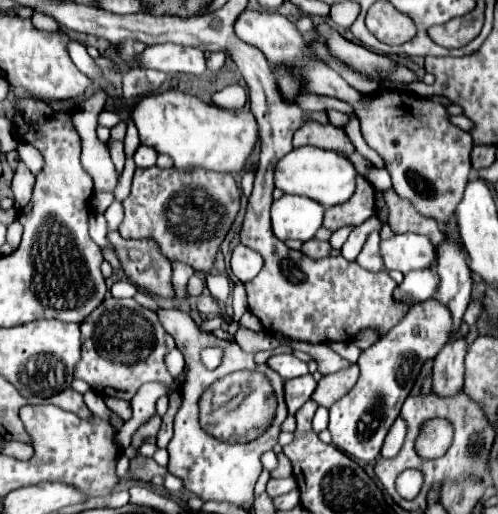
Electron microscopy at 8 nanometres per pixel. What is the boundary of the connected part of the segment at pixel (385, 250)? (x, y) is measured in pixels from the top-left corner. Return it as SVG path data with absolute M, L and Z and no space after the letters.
M395 234L389 240L381 242L381 256L385 262L385 270L399 270L399 272L411 272L411 270L423 270L431 268L431 262L435 262L435 246L431 246L427 236L419 234Z

